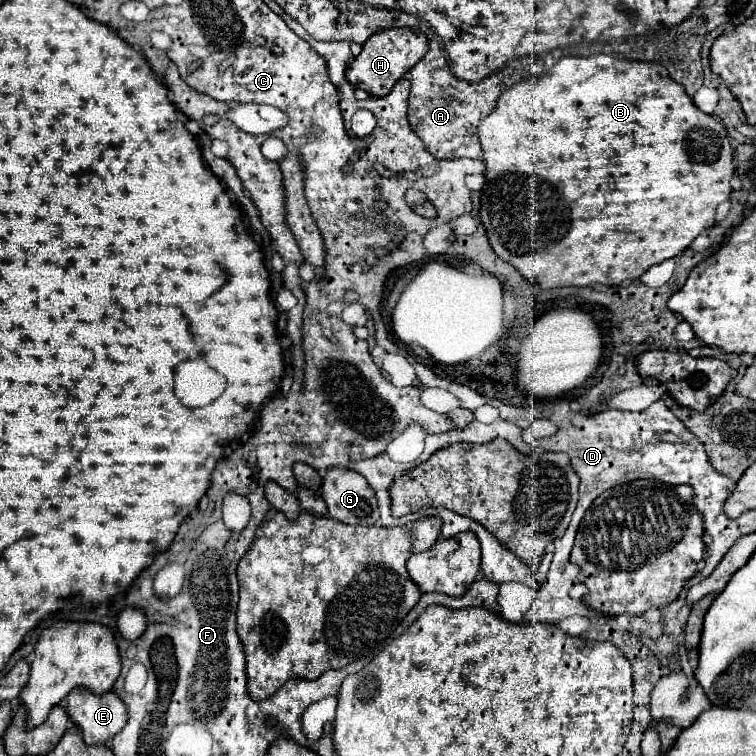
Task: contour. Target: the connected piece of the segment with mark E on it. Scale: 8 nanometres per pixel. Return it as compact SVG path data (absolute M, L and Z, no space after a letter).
M74 688L68 694L66 712L70 720L82 728L88 746L106 744L124 728L128 718L124 702L114 692L98 696L86 688Z

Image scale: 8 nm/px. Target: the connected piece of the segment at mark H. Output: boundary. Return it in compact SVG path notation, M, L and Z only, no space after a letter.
M390 28L372 34L362 46L360 56L348 68L348 82L356 88L362 88L370 96L386 96L392 86L428 52L428 40L420 30L412 28Z

